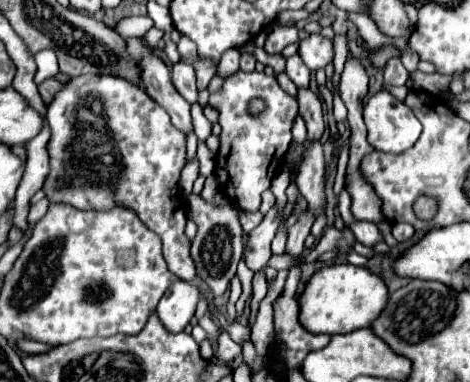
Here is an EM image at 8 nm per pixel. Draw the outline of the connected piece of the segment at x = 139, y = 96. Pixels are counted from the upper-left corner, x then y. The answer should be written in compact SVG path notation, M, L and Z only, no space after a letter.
M87 74L87 76L77 76L77 78L71 78L69 84L63 86L63 90L55 96L53 104L47 106L47 120L49 120L49 126L51 126L51 140L49 140L49 158L51 158L51 174L43 186L43 190L47 192L47 198L51 202L63 202L63 204L71 204L71 206L77 206L81 210L109 210L113 208L115 204L121 204L121 206L127 206L131 210L137 212L137 216L141 218L141 222L151 228L155 234L159 234L159 238L163 240L163 256L165 256L165 262L169 266L169 270L181 280L191 282L195 279L195 265L191 262L191 256L189 256L189 240L185 236L185 222L187 222L187 208L185 208L185 198L181 196L179 192L179 174L185 166L185 136L171 124L171 118L169 114L155 102L151 100L143 88L127 82L127 80L121 80L117 76L95 76L95 74Z

